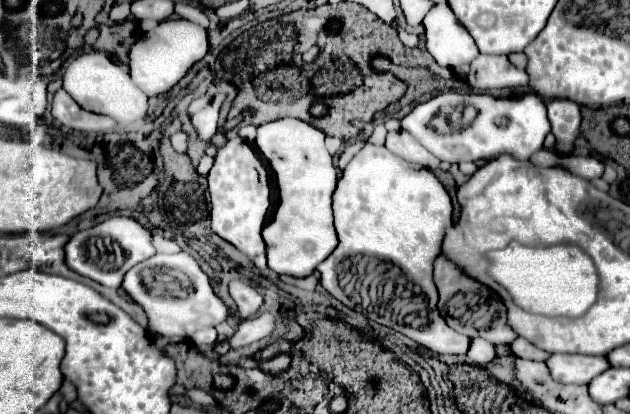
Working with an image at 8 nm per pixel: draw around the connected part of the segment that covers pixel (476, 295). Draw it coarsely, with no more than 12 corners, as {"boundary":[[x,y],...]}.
{"boundary":[[445,256],[433,264],[439,310],[489,342],[509,344],[505,306]]}

